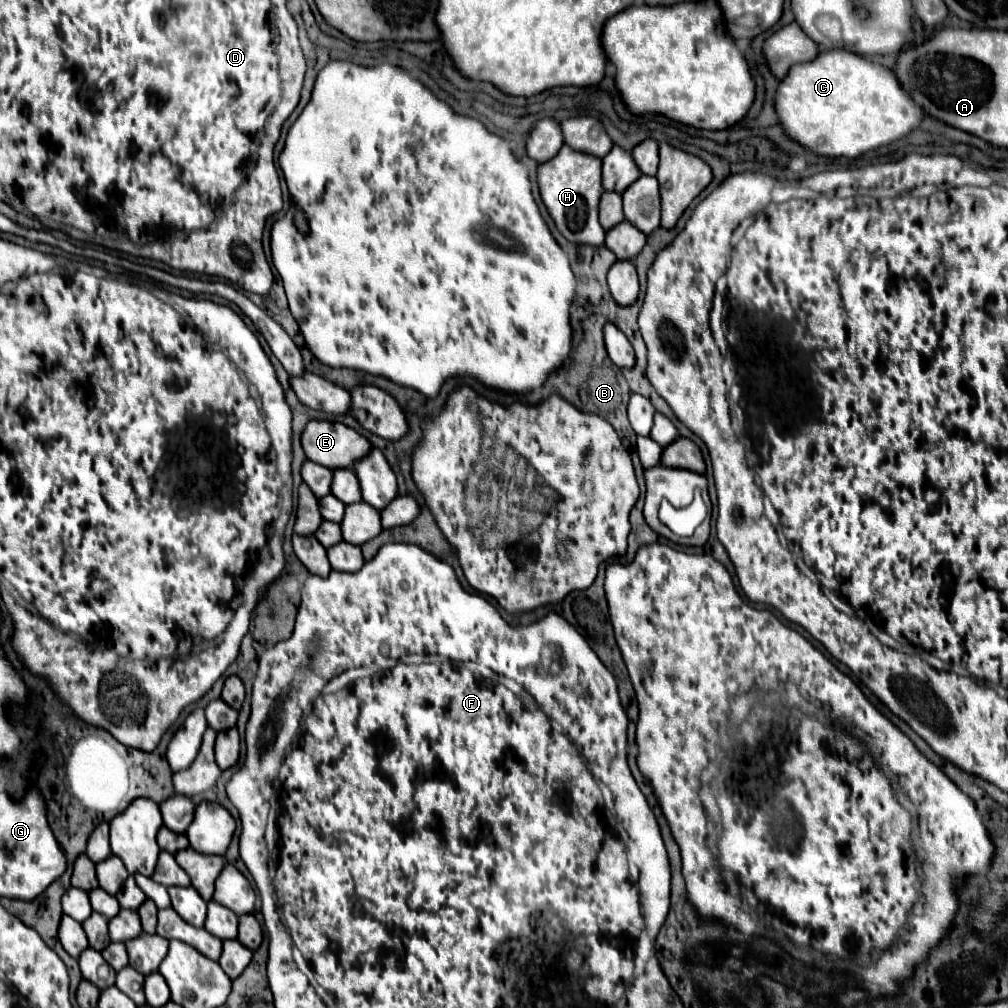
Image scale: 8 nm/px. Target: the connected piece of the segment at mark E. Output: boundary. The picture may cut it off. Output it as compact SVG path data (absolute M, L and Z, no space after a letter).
M311 420L301 434L301 446L307 460L315 464L339 464L325 466L331 470L349 468L357 456L365 456L371 448L369 440L353 428L327 420Z

